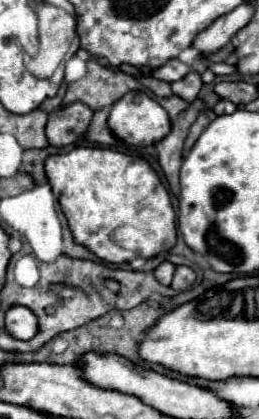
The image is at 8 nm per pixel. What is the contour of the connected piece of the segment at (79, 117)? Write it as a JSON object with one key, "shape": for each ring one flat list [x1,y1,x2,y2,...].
{"shape":[[75,102,73,106,61,108,59,114,49,116,47,138,51,146,69,146,77,142,91,120,91,110,85,104]]}

